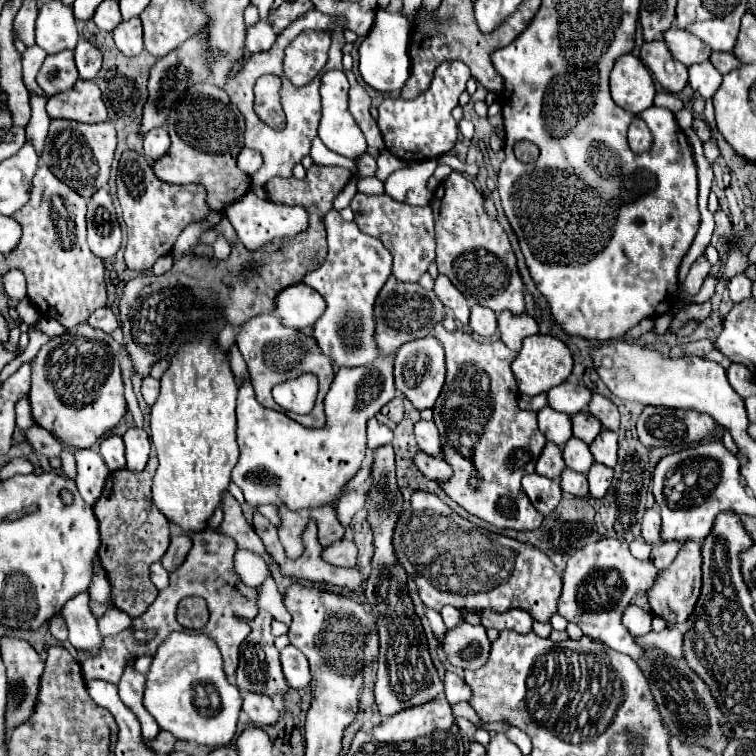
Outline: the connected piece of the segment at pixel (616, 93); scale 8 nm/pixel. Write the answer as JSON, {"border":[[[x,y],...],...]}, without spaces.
{"border":[[[621,56],[611,70],[611,96],[617,106],[639,114],[653,106],[655,82],[645,64],[633,56]]]}

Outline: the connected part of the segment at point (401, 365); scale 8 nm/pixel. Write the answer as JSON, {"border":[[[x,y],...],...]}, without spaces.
{"border":[[[421,338],[417,342],[409,342],[397,350],[395,356],[395,386],[397,390],[417,408],[417,410],[427,410],[433,408],[441,388],[445,382],[445,356],[443,356],[443,346],[433,338]]]}

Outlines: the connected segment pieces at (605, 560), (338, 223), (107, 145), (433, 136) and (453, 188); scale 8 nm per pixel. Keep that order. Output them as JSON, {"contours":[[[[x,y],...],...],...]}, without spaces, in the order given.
{"contours":[[[[603,538],[599,542],[587,544],[579,548],[567,562],[563,574],[559,614],[569,622],[577,624],[585,636],[595,638],[607,644],[609,648],[627,654],[637,661],[645,652],[634,643],[631,634],[624,633],[621,614],[625,606],[635,600],[635,594],[645,594],[645,590],[653,584],[655,576],[657,568],[651,564],[651,560],[633,560],[627,542]]],[[[337,210],[327,212],[325,228],[329,240],[327,258],[321,268],[303,278],[307,286],[315,288],[327,300],[327,310],[315,322],[313,336],[323,354],[327,354],[337,366],[363,366],[381,356],[373,342],[373,302],[391,276],[391,252],[381,240],[363,234],[355,222],[345,222]]],[[[51,120],[43,162],[49,166],[49,170],[53,170],[53,174],[57,174],[57,178],[61,178],[61,182],[71,186],[83,198],[91,198],[109,180],[115,146],[117,136],[111,122],[81,124],[73,120]]],[[[445,62],[435,70],[431,86],[417,98],[385,98],[379,106],[379,130],[385,138],[387,150],[403,162],[413,162],[413,156],[439,158],[453,150],[457,140],[457,122],[451,110],[459,104],[459,96],[471,78],[469,68],[463,62]]],[[[453,172],[443,180],[431,198],[437,232],[437,268],[453,286],[467,298],[477,300],[495,312],[511,310],[525,312],[523,282],[517,272],[517,262],[509,238],[497,220],[491,220],[483,210],[483,194],[463,174]]]]}

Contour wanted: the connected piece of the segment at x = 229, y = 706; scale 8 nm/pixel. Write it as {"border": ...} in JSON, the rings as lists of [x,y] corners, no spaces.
{"border":[[[177,632],[169,634],[151,662],[143,702],[161,730],[171,732],[179,740],[217,748],[233,740],[243,700],[239,688],[225,678],[217,646],[205,636]]]}

